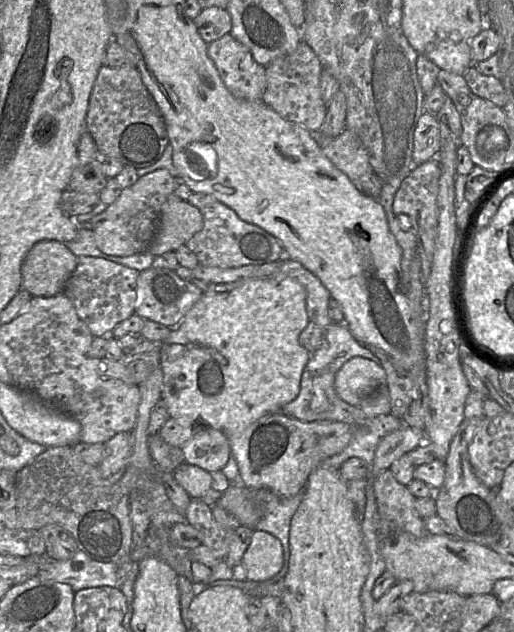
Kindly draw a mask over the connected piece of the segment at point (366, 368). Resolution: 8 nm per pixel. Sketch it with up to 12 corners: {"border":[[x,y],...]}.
{"border":[[357,356],[337,372],[345,402],[362,401],[386,384],[384,368]]}

